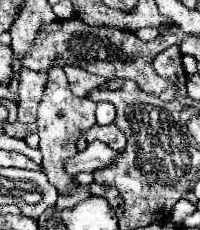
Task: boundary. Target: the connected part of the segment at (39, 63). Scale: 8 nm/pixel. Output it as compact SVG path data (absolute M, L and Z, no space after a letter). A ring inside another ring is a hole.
M73 17L67 21L55 21L51 25L45 25L35 39L35 49L23 59L23 67L46 72L53 65L77 65L105 79L133 79L143 91L153 93L163 101L171 101L175 95L175 85L167 85L167 81L155 73L151 65L155 59L153 49L153 41L145 43L137 39L131 31L117 31L113 27L89 27L81 23L81 19Z

